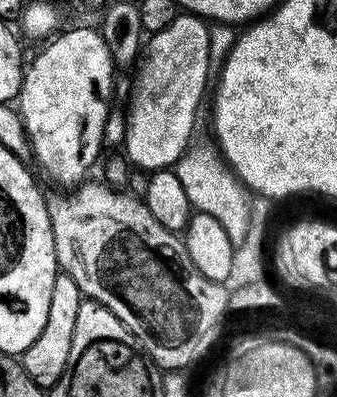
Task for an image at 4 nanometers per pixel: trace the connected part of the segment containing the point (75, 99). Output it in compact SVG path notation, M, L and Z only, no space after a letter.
M97 27L74 28L71 32L64 32L55 35L31 64L29 61L24 72L22 91L16 97L16 107L26 127L33 159L38 159L39 166L56 183L63 184L63 189L70 190L89 177L86 175L90 167L97 162L98 154L103 151L101 139L115 99L116 67L113 54Z

